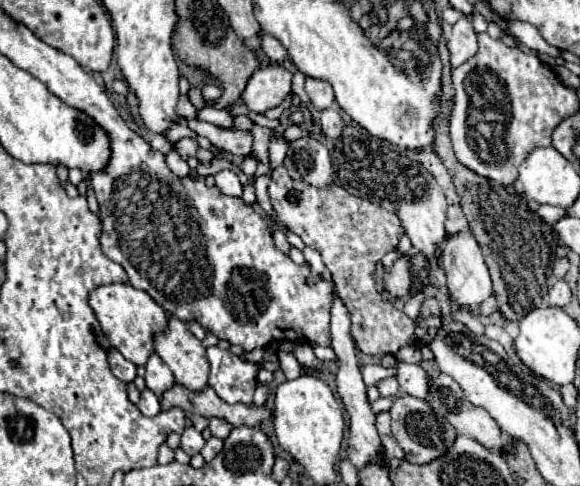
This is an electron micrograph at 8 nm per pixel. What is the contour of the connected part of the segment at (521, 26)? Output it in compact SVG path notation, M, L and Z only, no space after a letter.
M508 21L510 25L510 31L512 35L524 43L528 49L536 51L536 53L544 53L544 55L550 55L550 57L560 57L562 51L558 47L552 47L550 43L544 41L544 37L538 33L538 29L530 23L524 23L524 21Z

